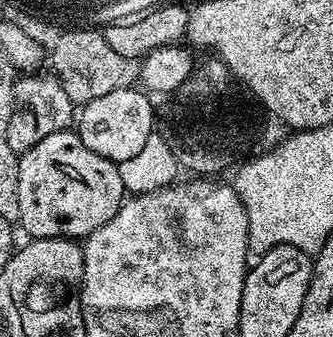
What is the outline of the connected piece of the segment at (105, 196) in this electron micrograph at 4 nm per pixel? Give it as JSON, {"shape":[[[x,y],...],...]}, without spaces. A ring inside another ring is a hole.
{"shape":[[[74,129],[53,132],[19,155],[17,222],[31,238],[86,239],[101,224],[113,220],[124,200],[118,165],[89,152]]]}

